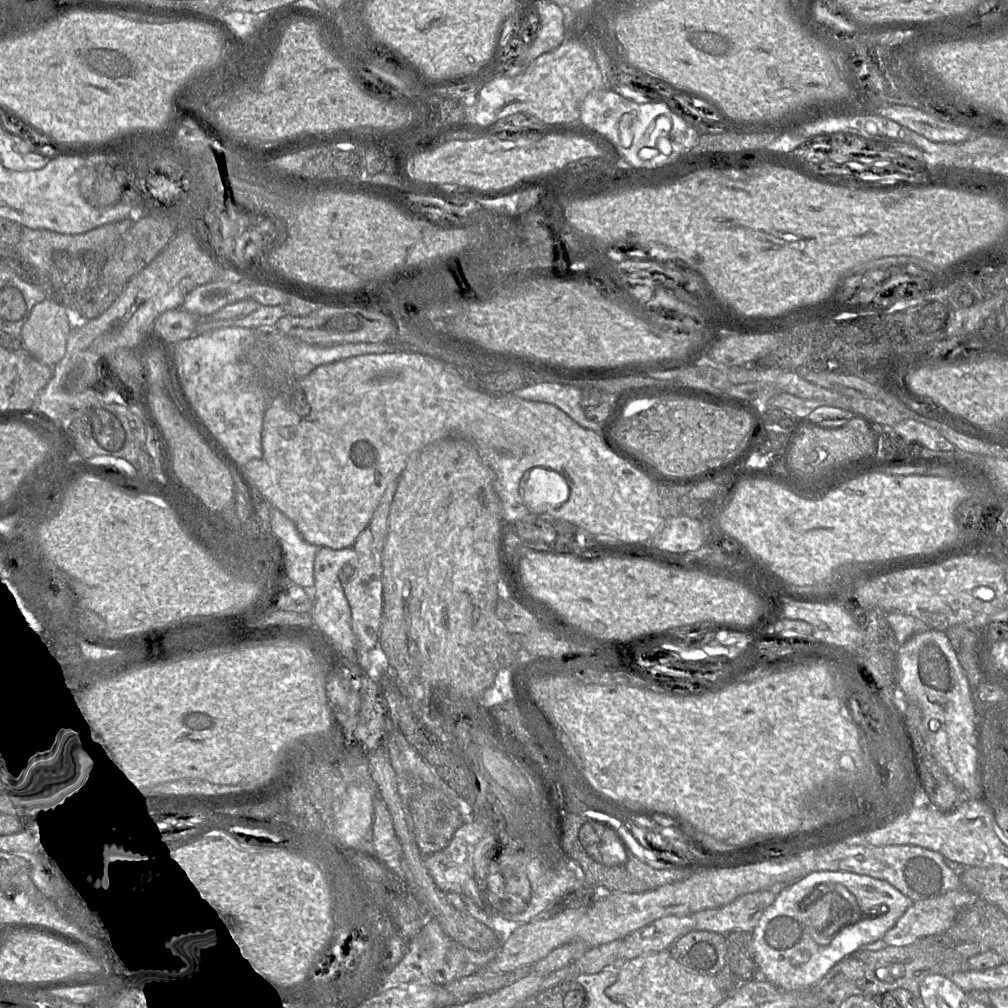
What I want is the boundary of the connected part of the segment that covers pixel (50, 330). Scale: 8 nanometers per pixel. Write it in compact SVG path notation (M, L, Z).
M44 300L32 309L23 325L20 339L24 349L38 361L54 366L65 355L71 321L65 308Z

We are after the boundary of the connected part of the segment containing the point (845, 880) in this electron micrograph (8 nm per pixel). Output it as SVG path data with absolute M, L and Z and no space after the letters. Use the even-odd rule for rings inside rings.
M847 871L812 872L796 882L788 884L789 886L785 886L784 888L781 888L779 890L775 901L766 909L752 931L753 957L758 966L759 975L784 991L799 991L801 989L809 988L810 986L818 983L829 972L829 970L833 968L845 956L855 956L856 953L861 952L861 946L882 939L886 932L896 924L899 918L914 903L914 901L912 901L909 897L902 894L898 889L896 889L885 880L876 879L867 875L861 875ZM852 913L854 913L855 916L861 921L853 926L844 929L841 933L835 934L835 930L837 929L837 927L842 922L844 922L847 917Z

